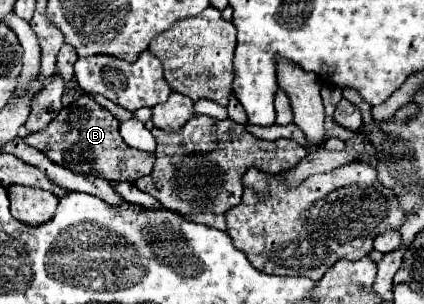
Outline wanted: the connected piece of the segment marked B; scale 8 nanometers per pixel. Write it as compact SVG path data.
M81 95L77 101L63 107L43 131L29 133L23 141L45 153L57 165L107 181L135 183L139 177L151 173L155 159L151 153L129 147L119 135L119 121L89 95Z

